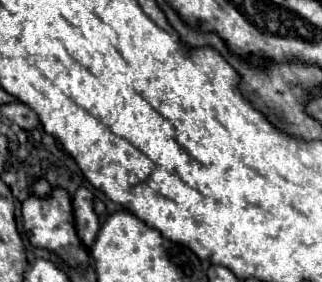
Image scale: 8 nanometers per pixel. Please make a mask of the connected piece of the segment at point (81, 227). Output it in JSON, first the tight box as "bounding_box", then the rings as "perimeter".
{"bounding_box":[75,189,99,247],"perimeter":[[[79,189],[77,193],[77,215],[75,215],[75,225],[81,241],[91,247],[97,231],[99,231],[99,219],[93,211],[93,193],[89,189]]]}

